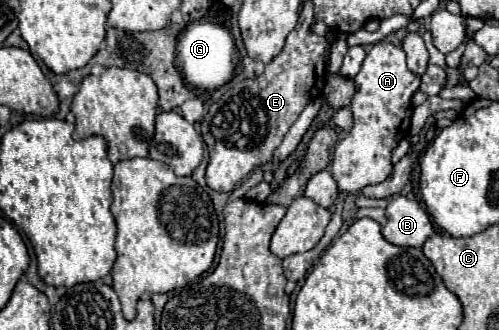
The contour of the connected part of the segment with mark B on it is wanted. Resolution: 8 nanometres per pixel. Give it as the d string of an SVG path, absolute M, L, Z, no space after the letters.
M393 196L385 208L387 224L383 226L383 236L395 246L415 246L421 248L429 236L433 236L433 224L429 214L405 196Z

